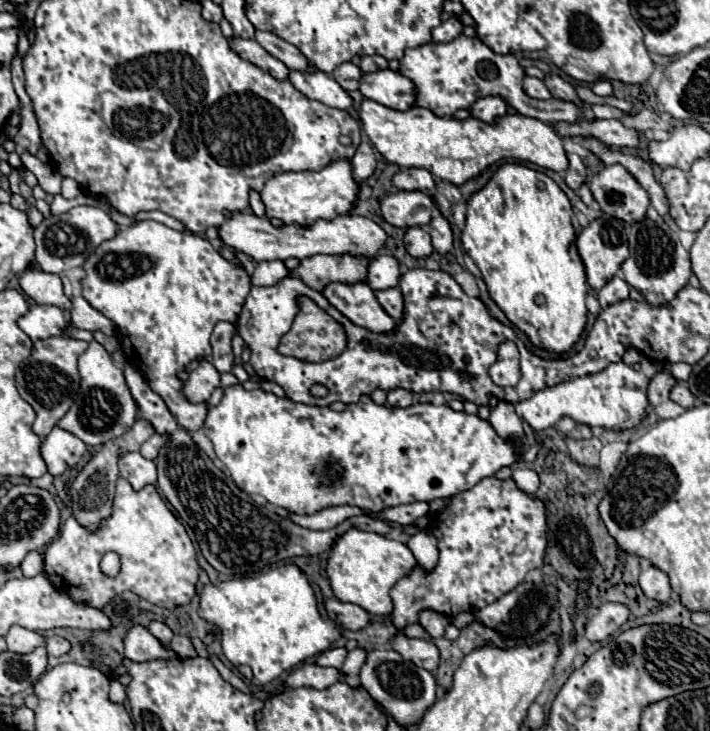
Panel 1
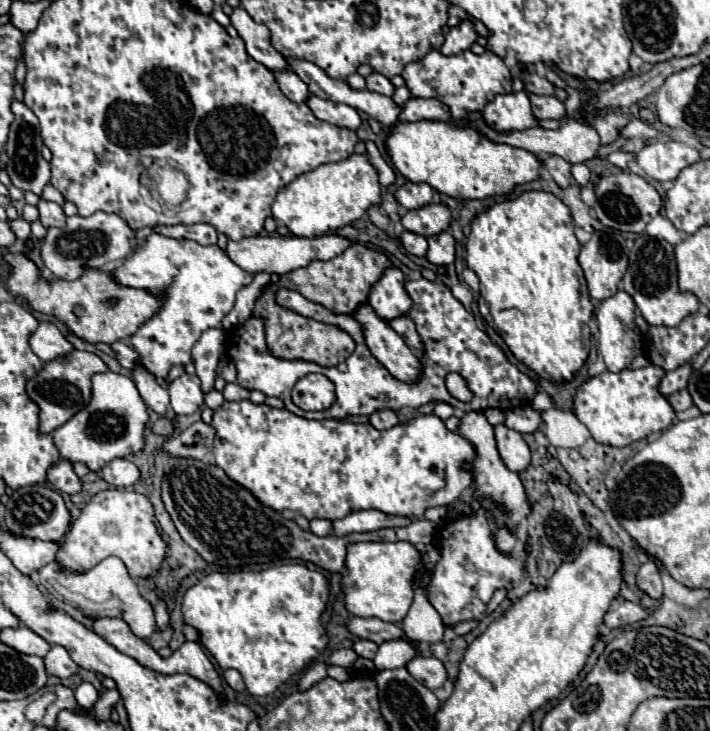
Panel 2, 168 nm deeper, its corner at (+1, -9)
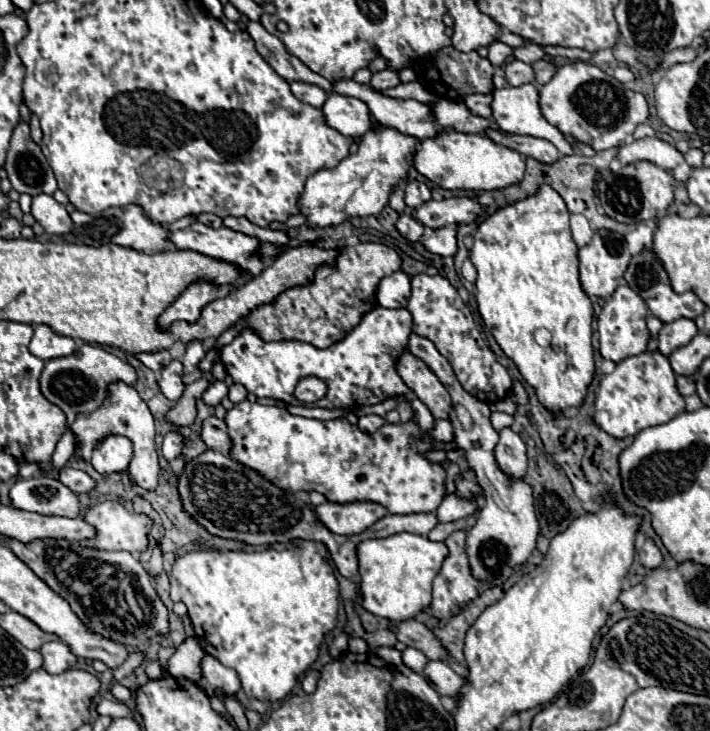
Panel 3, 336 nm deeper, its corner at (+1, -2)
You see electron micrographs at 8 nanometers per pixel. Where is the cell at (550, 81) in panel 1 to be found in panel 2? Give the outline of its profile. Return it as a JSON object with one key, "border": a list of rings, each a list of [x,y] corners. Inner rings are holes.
{"border":[[[527,73],[523,77],[523,83],[525,83],[527,93],[535,93],[535,95],[551,95],[553,93],[553,85],[545,77],[539,77],[537,73]]]}

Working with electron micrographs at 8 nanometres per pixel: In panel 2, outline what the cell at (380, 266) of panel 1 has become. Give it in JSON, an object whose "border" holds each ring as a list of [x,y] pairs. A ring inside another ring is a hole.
{"border":[[[389,267],[373,285],[373,291],[369,295],[369,305],[383,321],[407,315],[411,303],[413,301],[405,291],[405,275],[397,267]]]}

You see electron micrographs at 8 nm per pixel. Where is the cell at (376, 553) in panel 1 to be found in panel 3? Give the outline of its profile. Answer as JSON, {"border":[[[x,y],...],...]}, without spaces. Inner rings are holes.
{"border":[[[401,532],[381,540],[365,540],[357,546],[359,576],[361,576],[361,606],[387,620],[407,620],[415,618],[423,608],[431,604],[431,582],[439,572],[447,556],[447,546],[443,542],[431,542],[425,536]]]}

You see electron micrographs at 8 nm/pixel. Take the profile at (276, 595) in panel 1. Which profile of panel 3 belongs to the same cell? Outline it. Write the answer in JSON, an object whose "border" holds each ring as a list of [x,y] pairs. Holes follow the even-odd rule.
{"border":[[[295,540],[291,550],[263,552],[187,552],[171,570],[171,600],[181,600],[195,628],[201,648],[225,666],[237,670],[241,688],[257,700],[283,700],[297,678],[317,660],[317,650],[337,622],[339,584],[327,564],[327,548],[319,542]]]}

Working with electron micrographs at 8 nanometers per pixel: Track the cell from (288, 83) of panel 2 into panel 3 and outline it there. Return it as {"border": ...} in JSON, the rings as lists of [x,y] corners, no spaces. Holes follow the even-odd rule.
{"border":[[[289,82],[293,96],[297,96],[297,100],[311,104],[315,108],[321,108],[321,104],[325,102],[327,92],[323,88],[317,88],[315,84],[305,84],[305,82]]]}

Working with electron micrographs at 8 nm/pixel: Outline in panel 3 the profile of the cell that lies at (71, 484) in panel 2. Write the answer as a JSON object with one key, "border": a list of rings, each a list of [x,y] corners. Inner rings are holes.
{"border":[[[65,466],[65,468],[59,470],[59,480],[61,480],[69,490],[73,490],[75,494],[79,494],[79,492],[89,492],[89,490],[95,488],[95,480],[93,480],[89,474],[85,474],[85,472],[81,472],[81,470],[75,470],[75,468],[69,468],[69,466]]]}

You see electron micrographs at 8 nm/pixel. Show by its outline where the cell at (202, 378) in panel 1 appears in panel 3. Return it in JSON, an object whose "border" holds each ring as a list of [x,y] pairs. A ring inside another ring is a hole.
{"border":[[[173,360],[167,368],[163,368],[163,374],[161,374],[161,392],[169,398],[169,400],[179,400],[183,390],[185,390],[185,384],[181,380],[183,376],[183,364],[179,360]]]}

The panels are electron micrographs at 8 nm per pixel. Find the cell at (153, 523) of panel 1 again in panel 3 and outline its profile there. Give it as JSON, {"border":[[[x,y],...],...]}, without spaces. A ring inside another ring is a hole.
{"border":[[[105,500],[91,508],[87,508],[83,520],[95,528],[95,536],[89,540],[81,540],[79,544],[85,548],[97,548],[97,550],[127,550],[131,554],[145,552],[149,546],[149,532],[153,526],[153,520],[147,514],[137,514],[131,508],[127,508],[119,500]]]}

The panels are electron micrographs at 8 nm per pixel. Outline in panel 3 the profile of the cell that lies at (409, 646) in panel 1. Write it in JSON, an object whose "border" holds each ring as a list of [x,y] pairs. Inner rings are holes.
{"border":[[[429,660],[425,670],[423,670],[423,676],[435,686],[435,690],[441,694],[441,696],[453,696],[457,698],[459,694],[459,688],[463,686],[463,678],[459,674],[455,674],[451,670],[451,666],[443,660]]]}

